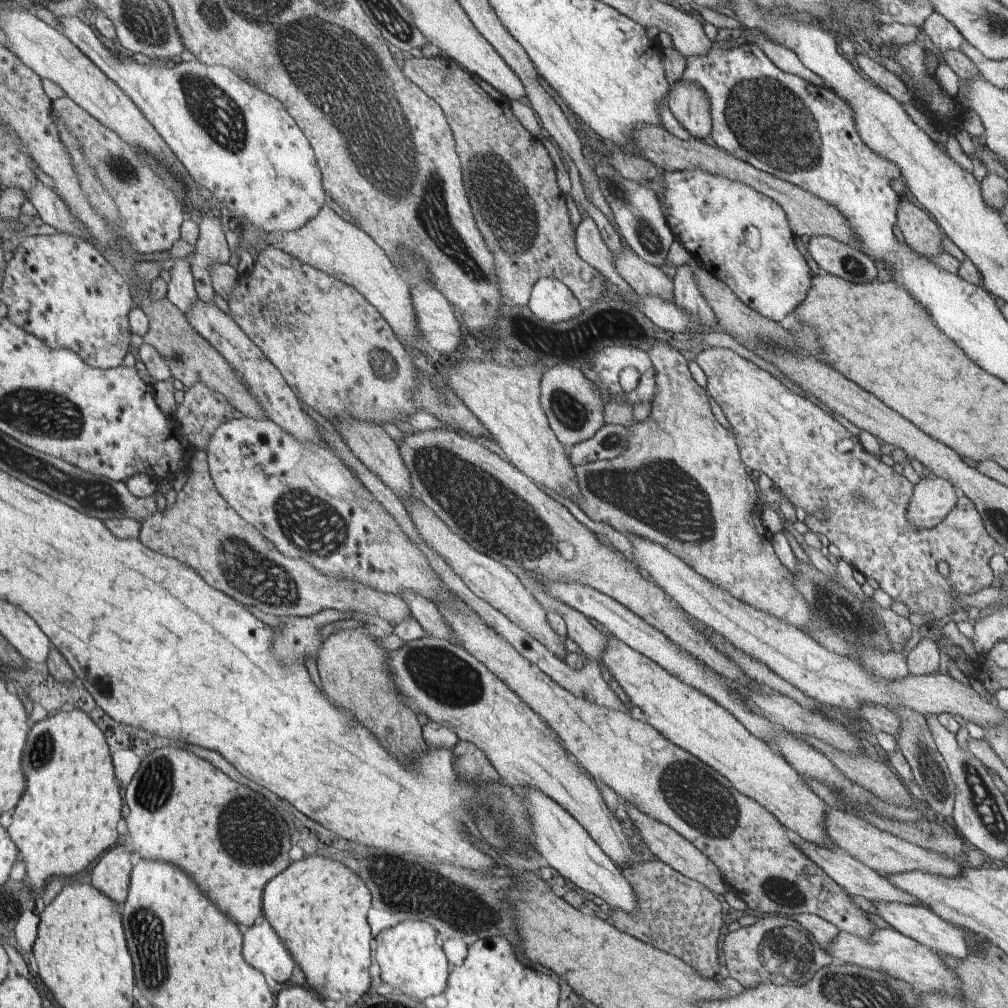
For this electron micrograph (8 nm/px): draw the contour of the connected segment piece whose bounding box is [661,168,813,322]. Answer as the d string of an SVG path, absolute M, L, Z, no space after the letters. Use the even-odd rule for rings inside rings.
M699 168L661 173L663 208L676 240L701 265L707 264L715 277L723 280L741 301L756 312L780 322L794 311L806 298L813 274L794 243L796 236L784 209L769 196L743 182Z

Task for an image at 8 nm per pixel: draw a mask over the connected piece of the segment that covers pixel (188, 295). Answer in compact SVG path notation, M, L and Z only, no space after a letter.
M183 259L173 260L173 267L170 269L171 280L167 284L166 298L176 305L184 314L193 309L197 301L197 290L194 289L194 278L190 271L190 264Z

